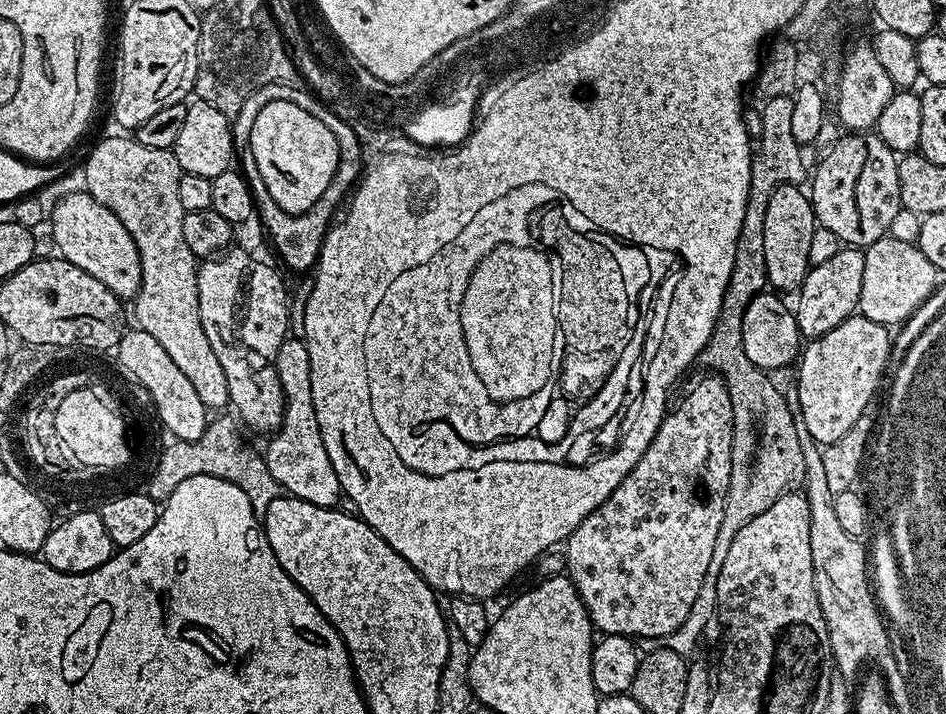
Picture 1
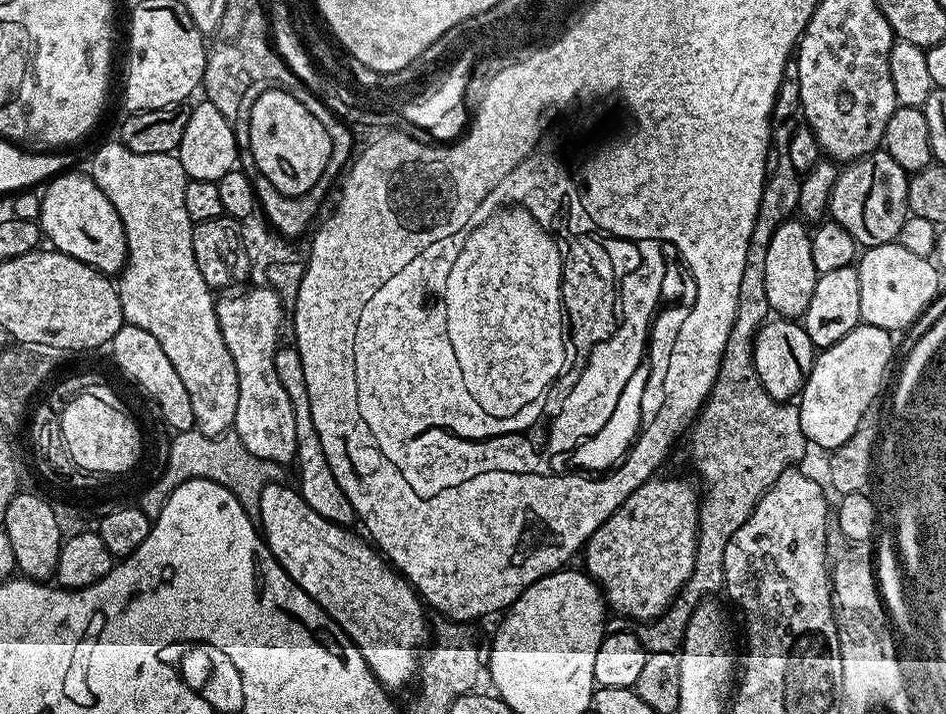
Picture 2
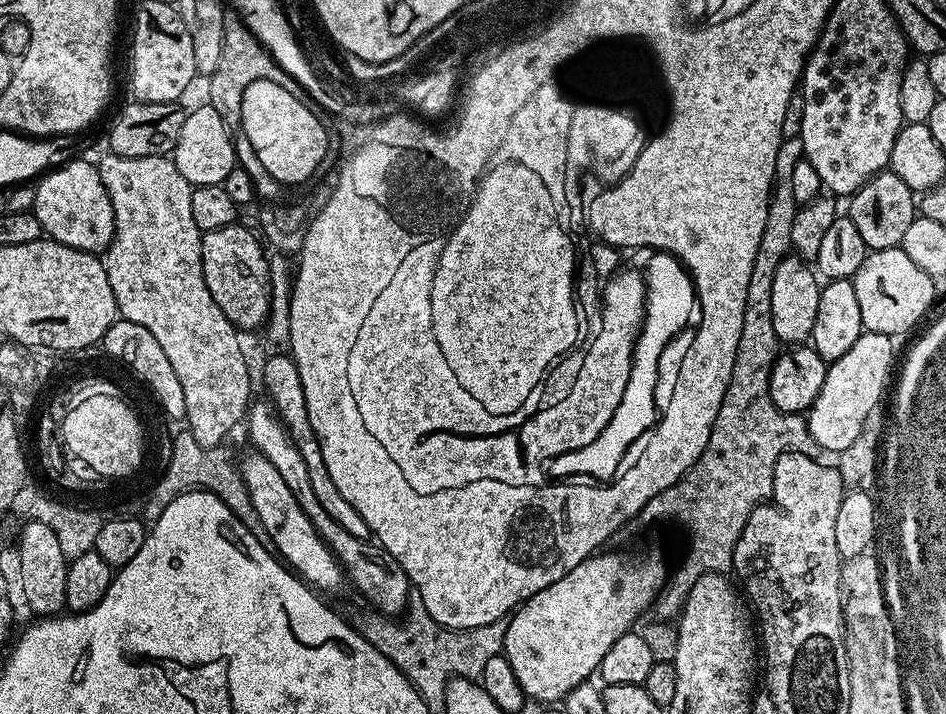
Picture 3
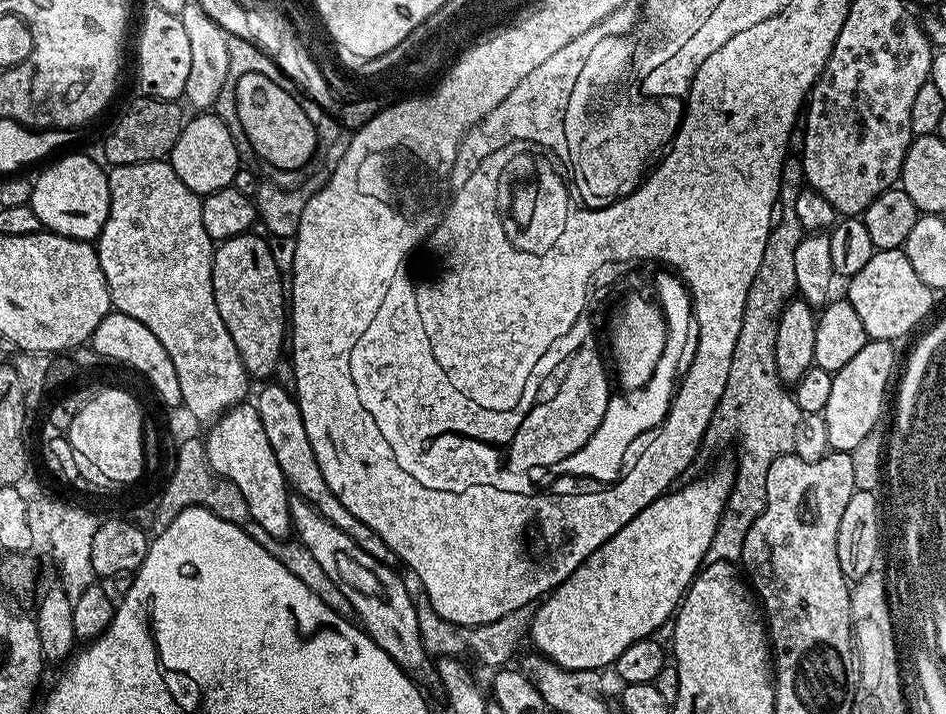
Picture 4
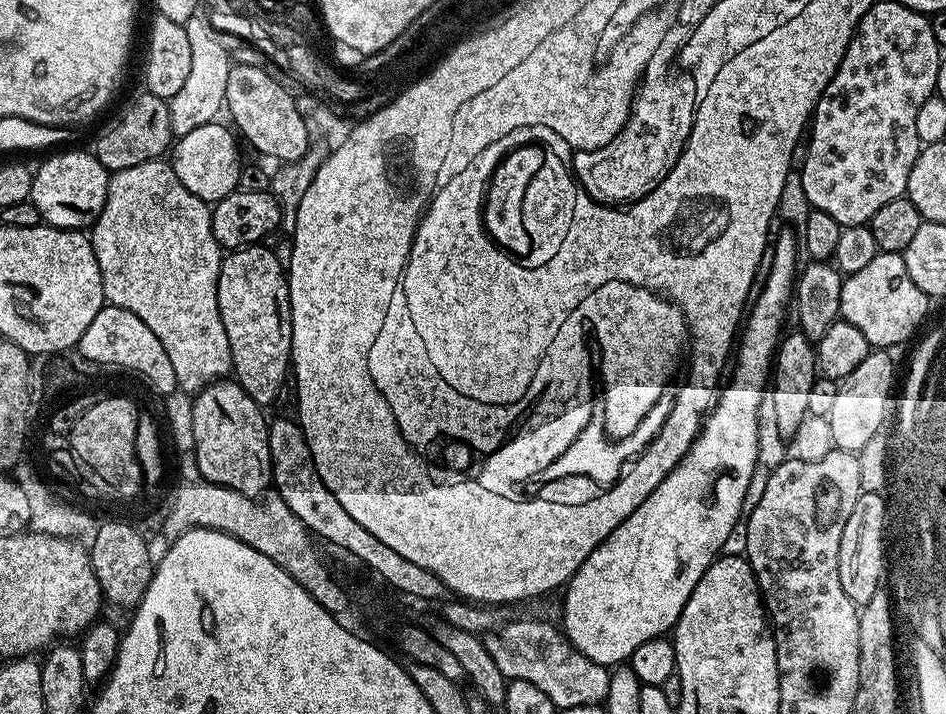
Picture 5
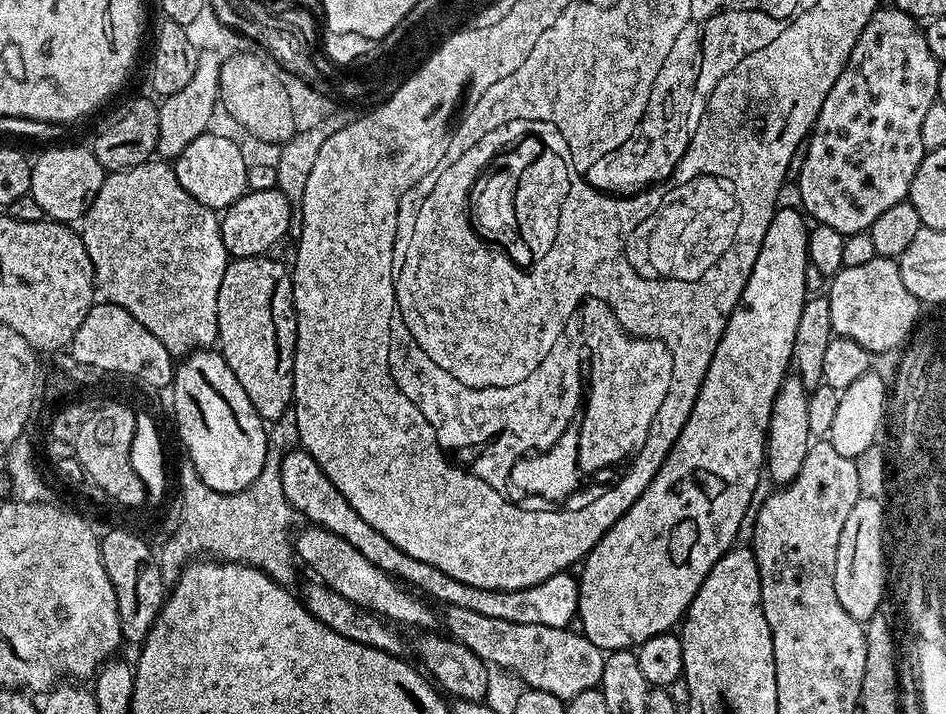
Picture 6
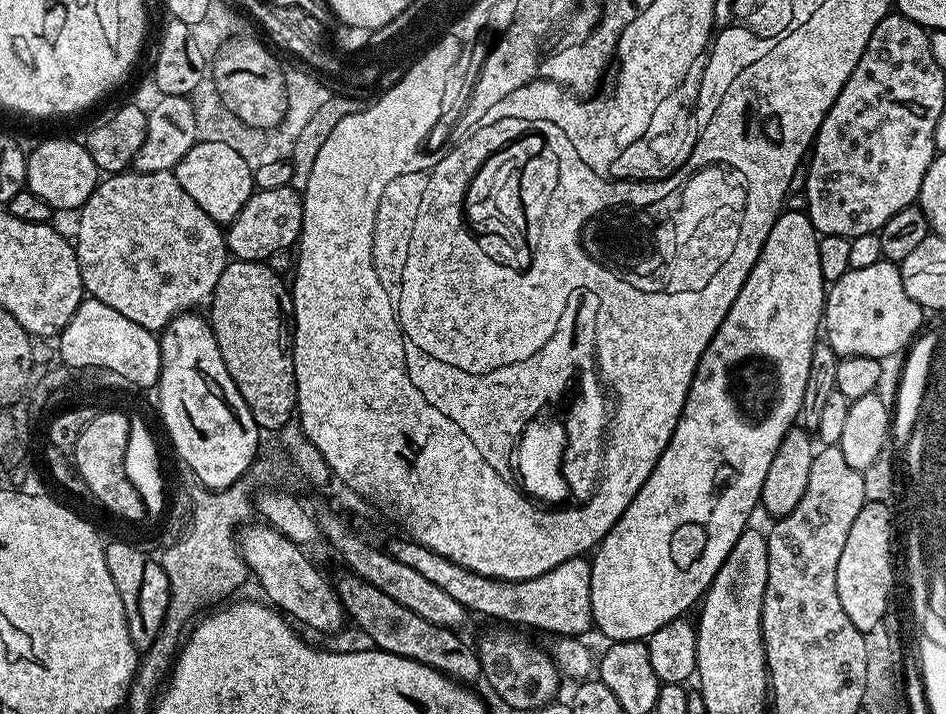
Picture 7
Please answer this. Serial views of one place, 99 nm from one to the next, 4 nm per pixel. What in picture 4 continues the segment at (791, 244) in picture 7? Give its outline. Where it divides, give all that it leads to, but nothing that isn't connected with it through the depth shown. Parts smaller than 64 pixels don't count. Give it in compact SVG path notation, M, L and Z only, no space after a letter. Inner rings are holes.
M731 463L720 464L713 472L683 484L634 514L614 538L598 546L598 550L587 553L574 574L563 577L539 601L540 609L537 607L533 611L530 629L530 640L536 643L535 651L539 655L570 670L604 670L607 664L608 667L615 665L626 646L649 639L664 623L667 625L673 619L685 592L705 563L710 542L714 540L714 530L718 530L718 522L736 484L736 470Z

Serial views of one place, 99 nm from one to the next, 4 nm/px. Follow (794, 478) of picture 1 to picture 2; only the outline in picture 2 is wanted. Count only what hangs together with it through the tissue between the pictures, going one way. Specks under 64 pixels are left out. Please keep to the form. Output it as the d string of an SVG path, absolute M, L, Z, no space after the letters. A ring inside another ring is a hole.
M787 162L781 163L781 168L773 167L764 181L762 202L758 206L758 218L754 222L754 234L746 254L746 270L738 290L738 314L712 394L699 413L691 433L692 444L696 447L696 468L700 471L700 480L705 488L700 502L700 529L696 539L694 570L672 605L659 619L635 627L636 636L649 652L676 652L683 645L686 626L694 610L704 601L715 597L715 592L719 593L724 587L726 542L730 542L730 538L734 538L734 530L738 530L746 518L750 518L770 486L778 482L790 465L799 463L798 460L808 450L800 425L799 407L792 402L770 398L754 366L756 336L770 316L765 289L767 246L778 226L797 211L800 181L801 177Z

